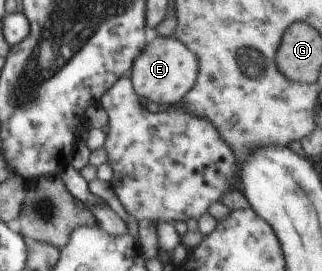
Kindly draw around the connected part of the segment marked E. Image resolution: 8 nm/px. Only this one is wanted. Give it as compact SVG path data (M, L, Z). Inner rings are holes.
M150 36L142 53L134 60L129 75L134 91L140 97L168 107L178 104L194 87L199 63L197 55L190 48L173 36Z

